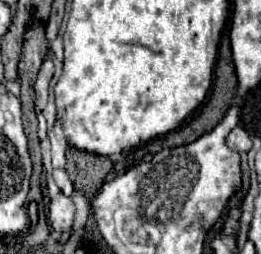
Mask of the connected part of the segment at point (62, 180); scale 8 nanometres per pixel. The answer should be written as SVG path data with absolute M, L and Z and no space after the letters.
M53 169L53 179L55 179L57 187L59 187L67 197L73 195L73 183L71 183L69 175L65 173L65 169Z

